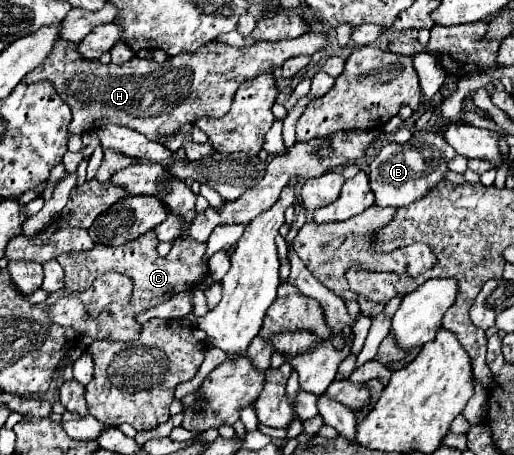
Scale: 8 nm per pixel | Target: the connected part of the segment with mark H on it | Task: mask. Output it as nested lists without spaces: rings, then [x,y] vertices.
[[[308,32],[300,38],[294,40],[282,40],[282,42],[256,42],[252,46],[244,48],[232,48],[220,42],[212,42],[202,46],[198,52],[182,52],[180,56],[168,58],[164,64],[158,64],[156,60],[144,60],[134,56],[130,62],[124,66],[114,66],[114,64],[102,64],[100,60],[88,60],[80,56],[78,52],[80,42],[70,42],[70,40],[60,40],[54,46],[54,52],[50,52],[48,60],[38,66],[38,70],[30,72],[24,82],[40,82],[40,80],[50,80],[58,94],[68,102],[72,110],[72,122],[68,126],[70,134],[84,134],[88,130],[96,130],[102,124],[120,124],[126,128],[132,128],[140,134],[144,134],[148,140],[164,144],[172,134],[176,134],[180,128],[194,124],[202,116],[214,116],[220,118],[230,110],[232,98],[236,88],[250,80],[252,76],[264,74],[264,72],[274,72],[280,68],[288,58],[298,56],[298,54],[314,54],[318,48],[326,44],[322,32]]]

